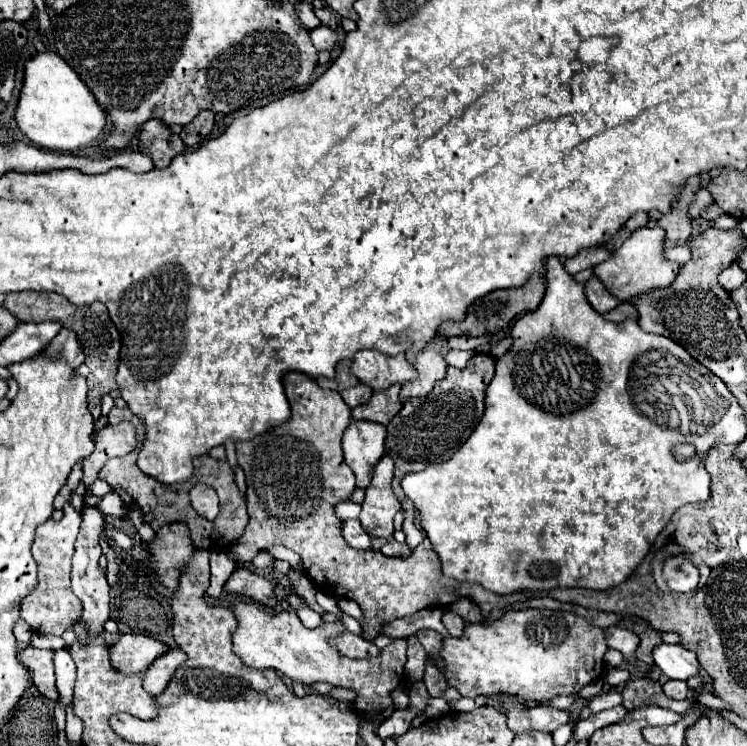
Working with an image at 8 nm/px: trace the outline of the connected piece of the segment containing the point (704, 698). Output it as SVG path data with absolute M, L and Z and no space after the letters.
M701 692L697 697L697 701L710 709L715 708L717 710L725 709L727 711L731 711L726 702L709 692Z

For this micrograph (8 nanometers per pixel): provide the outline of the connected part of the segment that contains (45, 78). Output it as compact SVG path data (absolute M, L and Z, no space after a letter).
M53 51L37 53L25 63L15 121L21 133L37 147L61 153L79 151L93 139L99 139L107 129L105 111L101 111L89 87L85 87L79 75Z

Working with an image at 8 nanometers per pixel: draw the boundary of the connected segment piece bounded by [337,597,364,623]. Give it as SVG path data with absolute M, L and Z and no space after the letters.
M338 597L337 604L344 613L352 616L360 623L363 622L363 613L355 601L351 601L351 599L345 599L345 597Z

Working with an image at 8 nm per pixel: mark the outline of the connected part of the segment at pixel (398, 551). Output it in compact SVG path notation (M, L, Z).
M391 539L381 547L381 553L389 555L389 557L407 557L411 553L411 549L405 543L397 543L395 539Z

